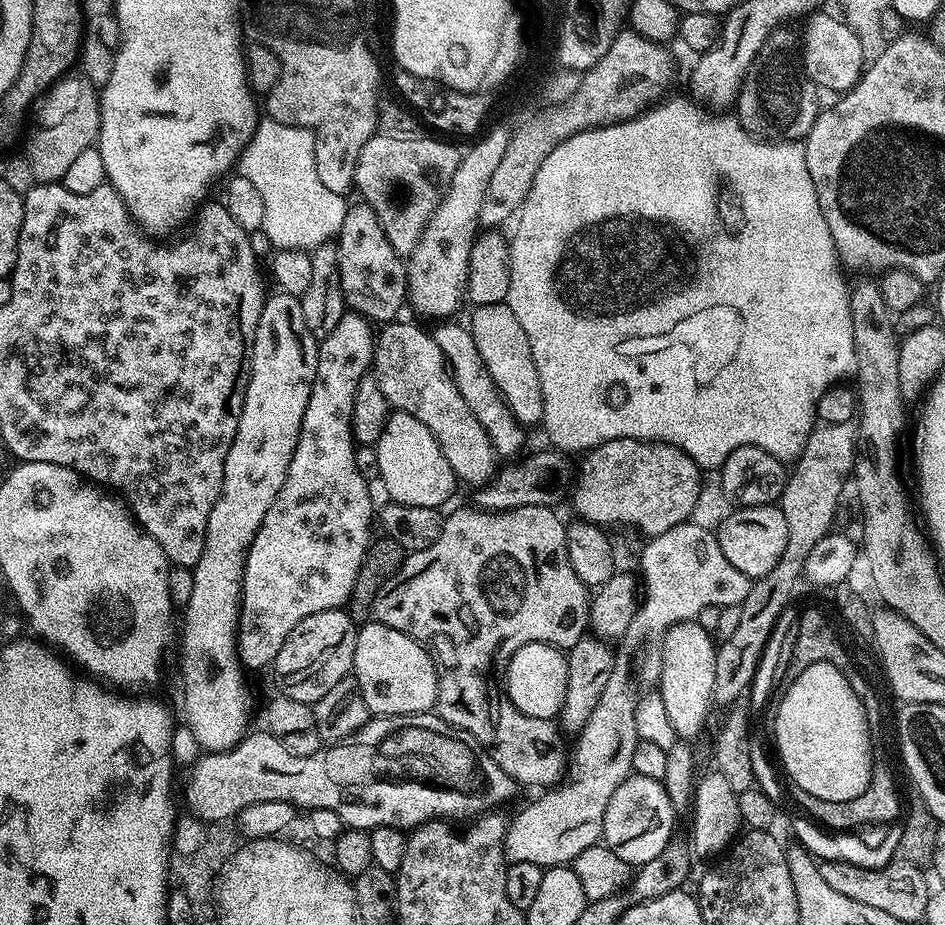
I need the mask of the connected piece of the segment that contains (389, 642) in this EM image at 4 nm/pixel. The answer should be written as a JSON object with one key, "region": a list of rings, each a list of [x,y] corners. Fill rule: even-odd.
{"region":[[[379,622],[365,623],[356,633],[351,675],[356,677],[366,698],[369,713],[376,716],[417,716],[419,712],[432,712],[436,707],[438,682],[435,659],[424,645],[402,634],[402,630],[394,630]]]}

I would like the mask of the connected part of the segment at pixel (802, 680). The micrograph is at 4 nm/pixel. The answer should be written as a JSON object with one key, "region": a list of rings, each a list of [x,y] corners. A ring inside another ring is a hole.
{"region":[[[814,662],[814,666],[806,666],[806,670],[785,687],[784,696],[775,707],[776,748],[789,778],[797,784],[795,787],[799,791],[814,794],[814,798],[826,798],[827,802],[850,802],[866,790],[874,763],[867,711],[838,666],[830,662]]]}

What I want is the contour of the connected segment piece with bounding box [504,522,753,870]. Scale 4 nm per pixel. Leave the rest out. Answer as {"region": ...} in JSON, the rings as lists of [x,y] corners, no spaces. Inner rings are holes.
{"region":[[[685,522],[674,526],[670,530],[666,530],[666,534],[658,534],[651,537],[647,541],[648,544],[640,552],[640,572],[638,571],[639,579],[642,581],[642,599],[639,601],[634,618],[630,622],[630,626],[626,630],[626,634],[620,637],[618,643],[614,648],[614,655],[612,657],[612,673],[610,674],[610,682],[606,682],[606,690],[602,690],[602,698],[598,698],[598,706],[594,706],[594,714],[590,714],[590,722],[586,722],[586,726],[578,734],[580,740],[576,744],[576,749],[571,749],[570,763],[566,768],[566,779],[563,782],[557,783],[555,786],[549,787],[545,796],[537,798],[533,804],[528,804],[520,813],[517,814],[513,820],[512,825],[507,825],[506,833],[504,836],[504,850],[507,859],[513,864],[518,862],[534,862],[539,868],[550,869],[557,866],[571,865],[578,858],[578,854],[582,854],[582,850],[586,850],[590,846],[601,843],[603,837],[603,819],[606,813],[606,806],[610,803],[610,798],[613,797],[615,790],[618,786],[623,784],[632,772],[632,759],[634,758],[634,750],[638,743],[638,737],[636,735],[636,715],[638,714],[638,708],[640,701],[646,696],[649,691],[648,687],[655,685],[660,679],[662,674],[662,650],[664,649],[664,643],[666,642],[666,634],[676,624],[681,624],[687,620],[695,620],[698,613],[702,611],[706,606],[714,606],[719,604],[725,606],[728,604],[741,604],[746,598],[746,594],[752,588],[753,581],[748,579],[746,574],[742,574],[738,570],[734,570],[734,566],[730,566],[730,562],[726,562],[726,554],[722,554],[722,546],[718,546],[718,538],[715,531],[710,529],[702,529],[700,526],[696,526],[691,522]]]}

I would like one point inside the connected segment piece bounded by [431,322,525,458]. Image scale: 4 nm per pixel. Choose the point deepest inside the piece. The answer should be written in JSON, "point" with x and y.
{"point":[469,373]}

